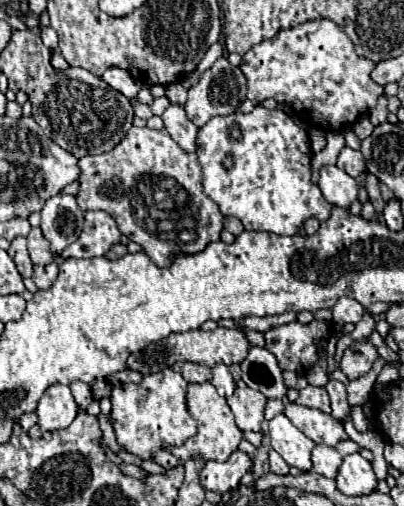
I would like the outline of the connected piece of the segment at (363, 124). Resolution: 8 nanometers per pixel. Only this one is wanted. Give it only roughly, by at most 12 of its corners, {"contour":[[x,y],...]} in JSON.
{"contour":[[366,116],[352,126],[360,140],[372,134],[372,122]]}

